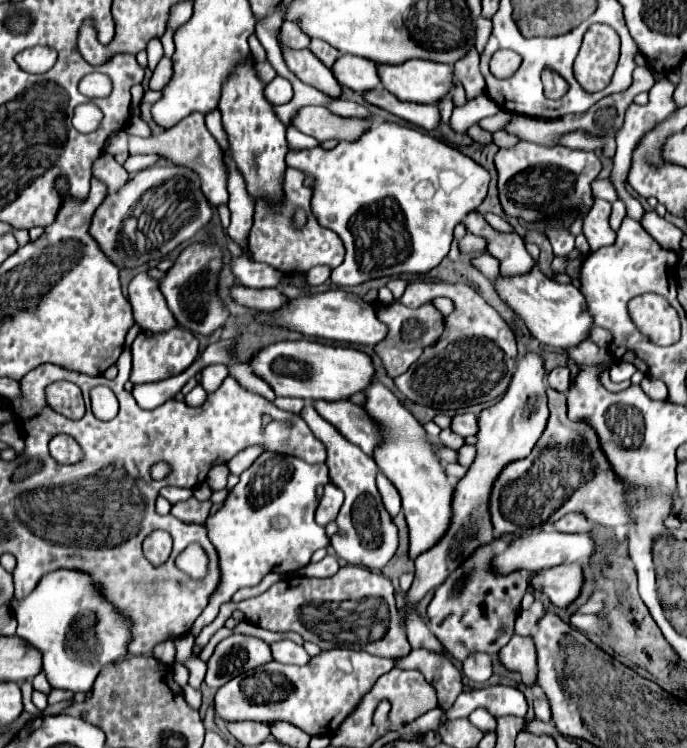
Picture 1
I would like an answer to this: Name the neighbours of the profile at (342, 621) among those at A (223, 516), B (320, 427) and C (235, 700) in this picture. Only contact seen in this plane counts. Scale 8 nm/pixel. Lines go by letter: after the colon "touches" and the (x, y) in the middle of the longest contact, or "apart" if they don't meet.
A: touches (215, 618)
B: touches (361, 566)
C: touches (361, 650)

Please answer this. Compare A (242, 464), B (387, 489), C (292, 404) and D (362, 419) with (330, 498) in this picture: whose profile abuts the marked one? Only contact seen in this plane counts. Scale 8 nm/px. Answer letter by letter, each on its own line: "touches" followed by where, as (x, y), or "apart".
A: apart
B: apart
C: apart
D: apart

